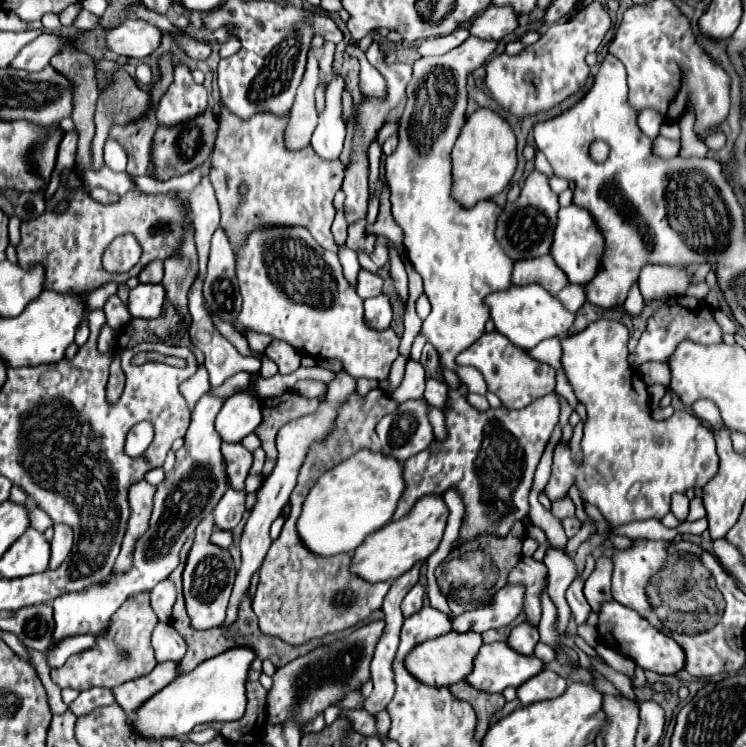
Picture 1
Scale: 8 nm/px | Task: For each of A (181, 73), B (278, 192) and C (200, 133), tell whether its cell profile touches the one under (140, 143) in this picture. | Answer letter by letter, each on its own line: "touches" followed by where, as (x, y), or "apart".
A: touches (156, 118)
B: apart
C: touches (150, 149)

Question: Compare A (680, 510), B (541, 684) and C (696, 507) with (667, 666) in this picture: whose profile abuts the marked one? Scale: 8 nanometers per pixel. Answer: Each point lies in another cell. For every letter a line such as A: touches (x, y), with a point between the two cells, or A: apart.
A: apart
B: apart
C: apart

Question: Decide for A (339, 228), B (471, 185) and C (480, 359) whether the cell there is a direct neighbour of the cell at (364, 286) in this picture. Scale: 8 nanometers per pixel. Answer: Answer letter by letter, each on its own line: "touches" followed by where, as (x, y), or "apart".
A: apart
B: apart
C: apart

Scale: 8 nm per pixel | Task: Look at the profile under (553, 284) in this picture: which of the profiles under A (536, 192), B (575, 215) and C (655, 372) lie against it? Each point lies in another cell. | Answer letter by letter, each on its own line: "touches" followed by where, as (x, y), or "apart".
A: touches (532, 257)
B: touches (560, 267)
C: apart

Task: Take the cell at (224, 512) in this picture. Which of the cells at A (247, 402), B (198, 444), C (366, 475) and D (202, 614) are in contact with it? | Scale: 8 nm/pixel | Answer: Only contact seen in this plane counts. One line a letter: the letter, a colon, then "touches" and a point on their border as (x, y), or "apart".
A: apart
B: touches (219, 501)
C: apart
D: touches (212, 522)

